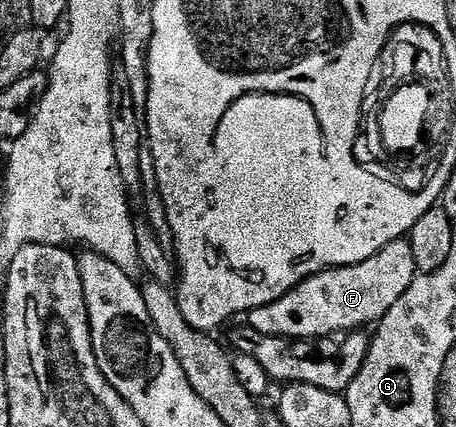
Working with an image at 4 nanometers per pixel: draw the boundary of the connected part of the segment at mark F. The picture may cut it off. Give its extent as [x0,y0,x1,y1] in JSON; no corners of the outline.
[247,238,419,340]

